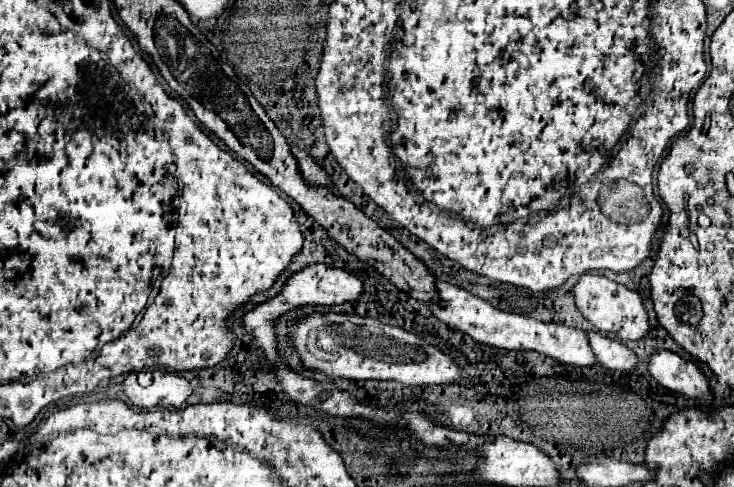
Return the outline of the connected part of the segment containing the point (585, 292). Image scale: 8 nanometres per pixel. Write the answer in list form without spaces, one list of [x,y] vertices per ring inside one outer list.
[[[584,273],[580,277],[580,281],[574,285],[574,303],[578,307],[578,311],[602,333],[614,333],[622,339],[642,339],[648,335],[648,315],[646,309],[642,305],[642,299],[636,291],[614,283],[610,279],[606,279],[604,275],[596,275],[596,273]]]

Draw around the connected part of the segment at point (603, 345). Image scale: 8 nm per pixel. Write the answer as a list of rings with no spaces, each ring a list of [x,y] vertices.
[[[586,331],[590,349],[596,355],[596,361],[604,365],[606,369],[614,371],[632,371],[634,365],[638,363],[636,355],[632,349],[628,349],[624,343],[610,339],[598,331]]]

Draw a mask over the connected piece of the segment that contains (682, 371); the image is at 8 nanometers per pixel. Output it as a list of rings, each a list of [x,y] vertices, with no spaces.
[[[666,349],[652,353],[648,357],[648,373],[670,391],[682,393],[684,397],[700,403],[710,403],[706,377],[692,361],[682,359],[678,353]]]

